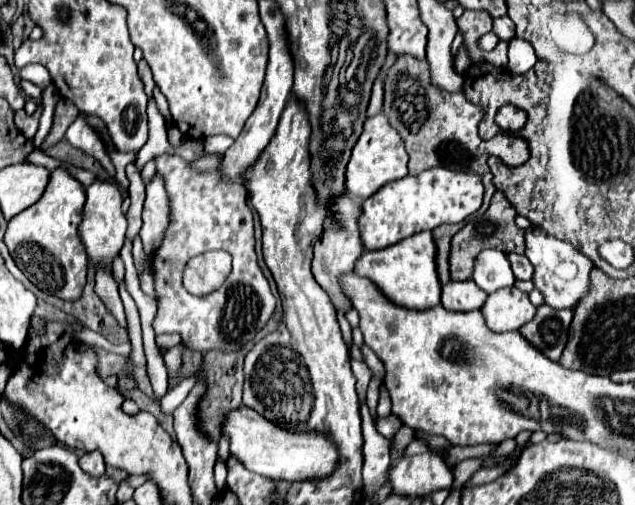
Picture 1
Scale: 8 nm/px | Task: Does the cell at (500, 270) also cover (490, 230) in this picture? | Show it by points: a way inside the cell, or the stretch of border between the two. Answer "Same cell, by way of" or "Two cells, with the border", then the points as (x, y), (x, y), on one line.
Two cells, with the border (471, 279), (471, 277), (473, 276), (473, 269), (475, 266), (476, 258), (482, 253), (483, 249), (501, 250), (502, 252), (505, 252), (508, 255)

